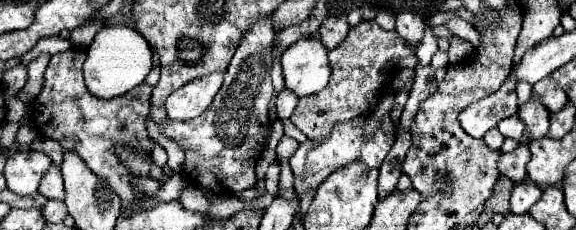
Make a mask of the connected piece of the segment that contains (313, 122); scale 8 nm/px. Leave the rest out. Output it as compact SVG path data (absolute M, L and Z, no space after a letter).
M362 21L352 27L352 35L340 47L328 53L332 65L332 79L328 87L316 95L300 97L290 121L308 139L326 139L334 123L350 121L374 109L384 83L394 75L396 61L408 55L414 55L414 51L408 51L408 43L404 43L394 31L384 31L376 21Z

